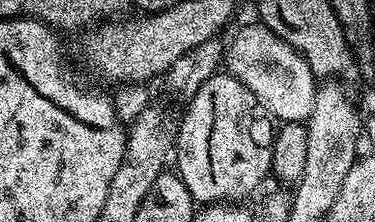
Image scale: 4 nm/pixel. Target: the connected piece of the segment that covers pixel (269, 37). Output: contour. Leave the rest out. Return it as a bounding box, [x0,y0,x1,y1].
[226,25,318,123]

